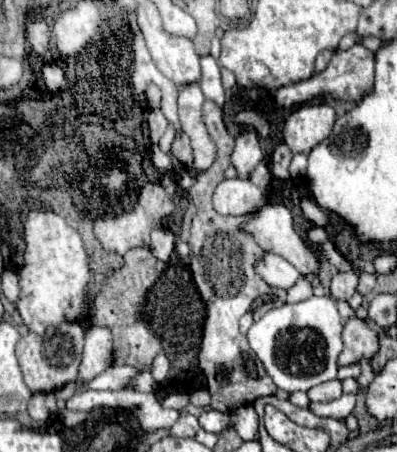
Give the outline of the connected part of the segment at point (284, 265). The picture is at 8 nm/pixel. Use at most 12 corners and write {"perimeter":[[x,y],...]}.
{"perimeter":[[275,253],[257,259],[255,269],[271,287],[289,289],[299,271]]}

